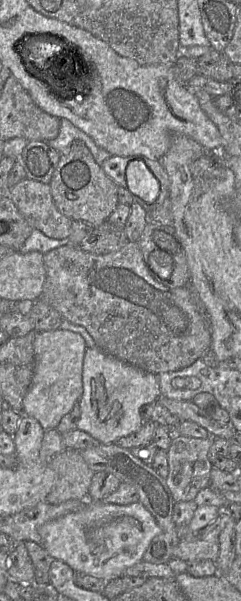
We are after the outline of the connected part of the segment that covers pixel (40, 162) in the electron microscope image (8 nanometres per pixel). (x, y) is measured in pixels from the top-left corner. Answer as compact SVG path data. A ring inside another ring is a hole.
M29 141L16 158L26 173L26 178L50 184L61 155L47 141Z

